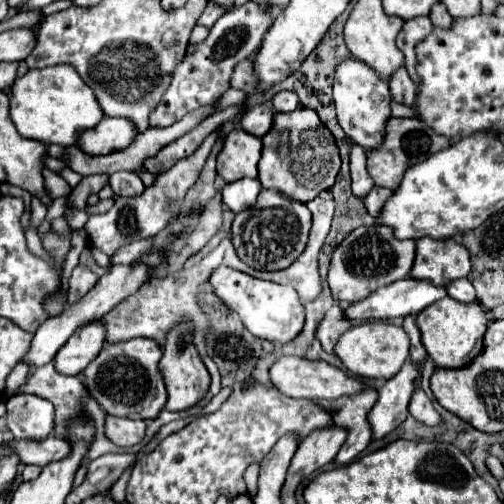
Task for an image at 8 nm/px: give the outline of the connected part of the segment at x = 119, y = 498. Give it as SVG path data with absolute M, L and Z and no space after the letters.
M129 468L129 470L125 470L125 474L121 476L121 482L119 482L119 484L115 484L115 488L111 490L111 498L113 498L115 502L123 502L123 500L125 500L125 486L127 486L129 472L131 472L131 468Z

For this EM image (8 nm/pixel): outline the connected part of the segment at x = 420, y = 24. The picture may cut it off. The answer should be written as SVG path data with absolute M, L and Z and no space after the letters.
M421 16L421 18L413 18L413 20L405 22L401 34L397 36L397 46L399 46L399 50L405 56L405 68L411 74L411 80L417 82L417 84L419 84L419 76L415 74L415 58L417 58L415 46L423 38L427 38L427 34L431 34L431 30L433 30L431 20L425 18L425 16Z

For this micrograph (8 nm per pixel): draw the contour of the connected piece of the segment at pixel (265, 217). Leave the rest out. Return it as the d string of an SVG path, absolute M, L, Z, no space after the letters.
M261 190L253 208L239 212L231 226L231 242L237 256L251 268L275 272L291 266L303 254L311 228L311 212L303 202L291 200L275 190Z

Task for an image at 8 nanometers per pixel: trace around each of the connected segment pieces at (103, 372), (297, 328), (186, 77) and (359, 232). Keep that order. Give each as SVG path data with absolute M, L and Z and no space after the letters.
M131 338L117 344L105 344L101 354L83 370L85 388L107 414L131 420L153 420L163 410L167 400L159 360L161 346L149 338Z
M221 266L211 276L211 286L215 294L239 314L241 322L247 326L247 330L261 340L269 340L273 344L289 344L295 340L305 324L305 308L297 296L297 292L287 284L275 284L267 280L257 280L253 276L247 276L243 272L231 270L227 266Z
M247 2L241 8L225 12L211 28L211 34L207 36L207 40L195 44L195 48L189 50L185 58L177 64L167 92L163 94L159 106L149 114L149 126L171 126L173 122L181 120L187 112L199 106L213 104L215 98L227 92L231 88L229 82L231 82L235 64L251 58L257 52L257 48L261 46L263 34L271 26L275 16L277 12L273 14L273 10L255 6L253 2Z
M383 224L359 226L333 252L327 278L331 294L335 300L359 302L371 296L377 288L389 286L395 280L409 276L413 258L415 258L415 242L399 242L395 234L391 234L389 226Z

